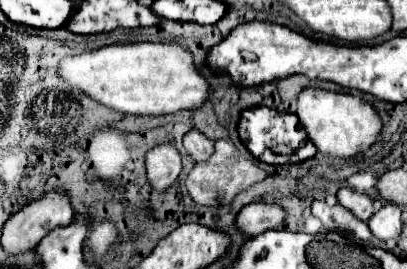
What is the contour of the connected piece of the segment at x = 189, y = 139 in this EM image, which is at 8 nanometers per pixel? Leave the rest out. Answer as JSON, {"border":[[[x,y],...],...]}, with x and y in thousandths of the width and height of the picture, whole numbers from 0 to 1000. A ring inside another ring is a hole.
{"border":[[[467,483],[452,506],[452,550],[477,602],[501,602],[526,572],[526,520],[506,513],[491,483]]]}

